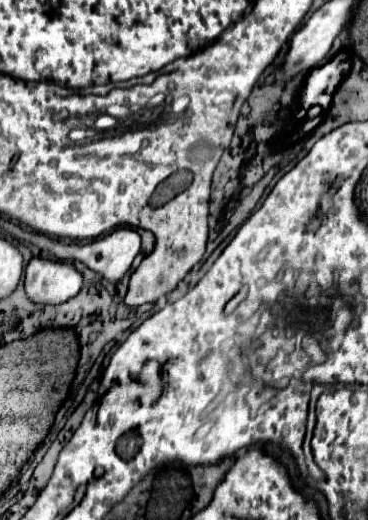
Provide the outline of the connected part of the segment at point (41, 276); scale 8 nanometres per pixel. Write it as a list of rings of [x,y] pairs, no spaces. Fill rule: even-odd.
[[[35,257],[25,269],[25,293],[33,303],[65,303],[79,293],[81,285],[81,273],[69,263]]]

